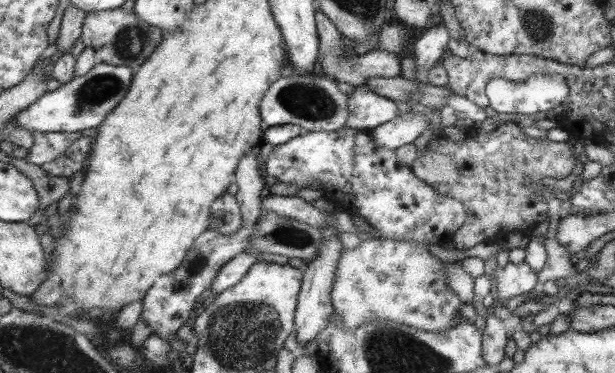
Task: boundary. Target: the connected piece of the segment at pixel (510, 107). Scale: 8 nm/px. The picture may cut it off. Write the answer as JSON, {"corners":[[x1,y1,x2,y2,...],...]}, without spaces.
{"corners":[[557,74,532,75,526,80,518,81,518,83,504,78,494,78,488,80,485,85,487,107,493,109,496,113,530,115,548,111,548,109,554,109,554,107,565,103,568,92,563,77]]}

